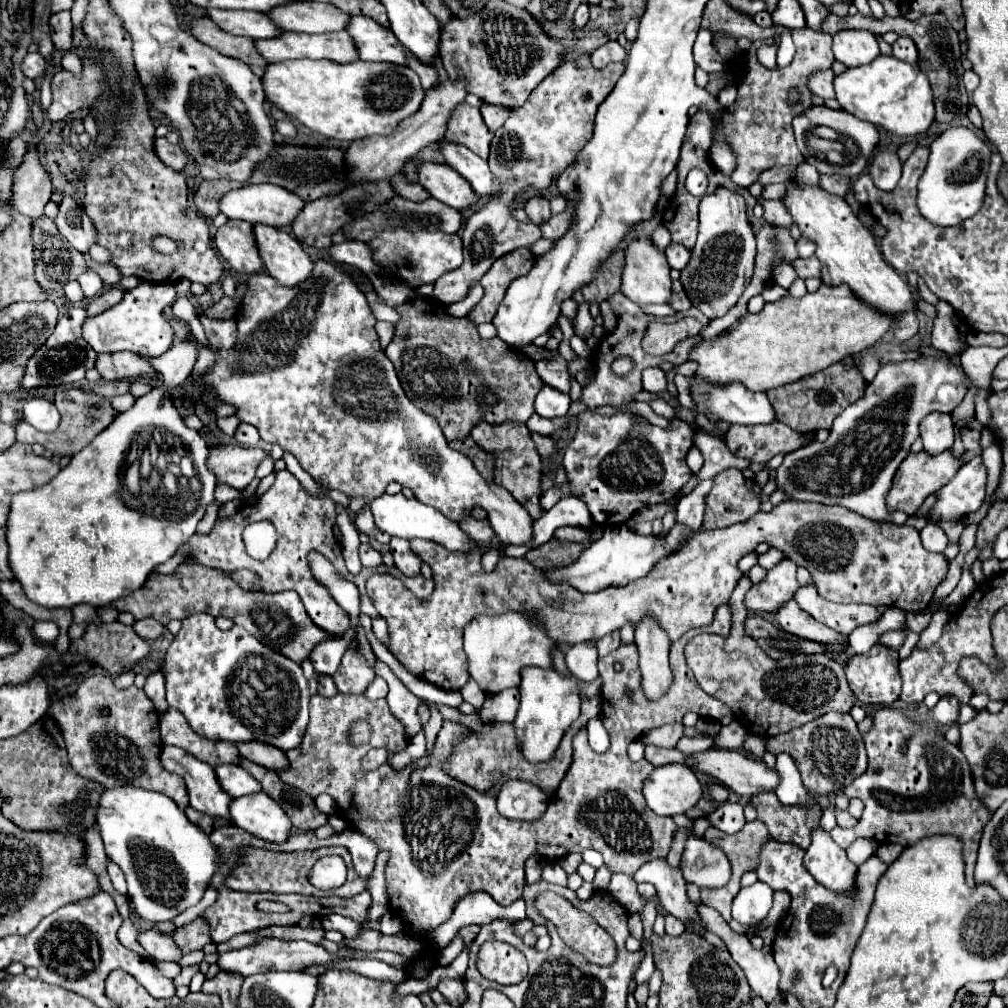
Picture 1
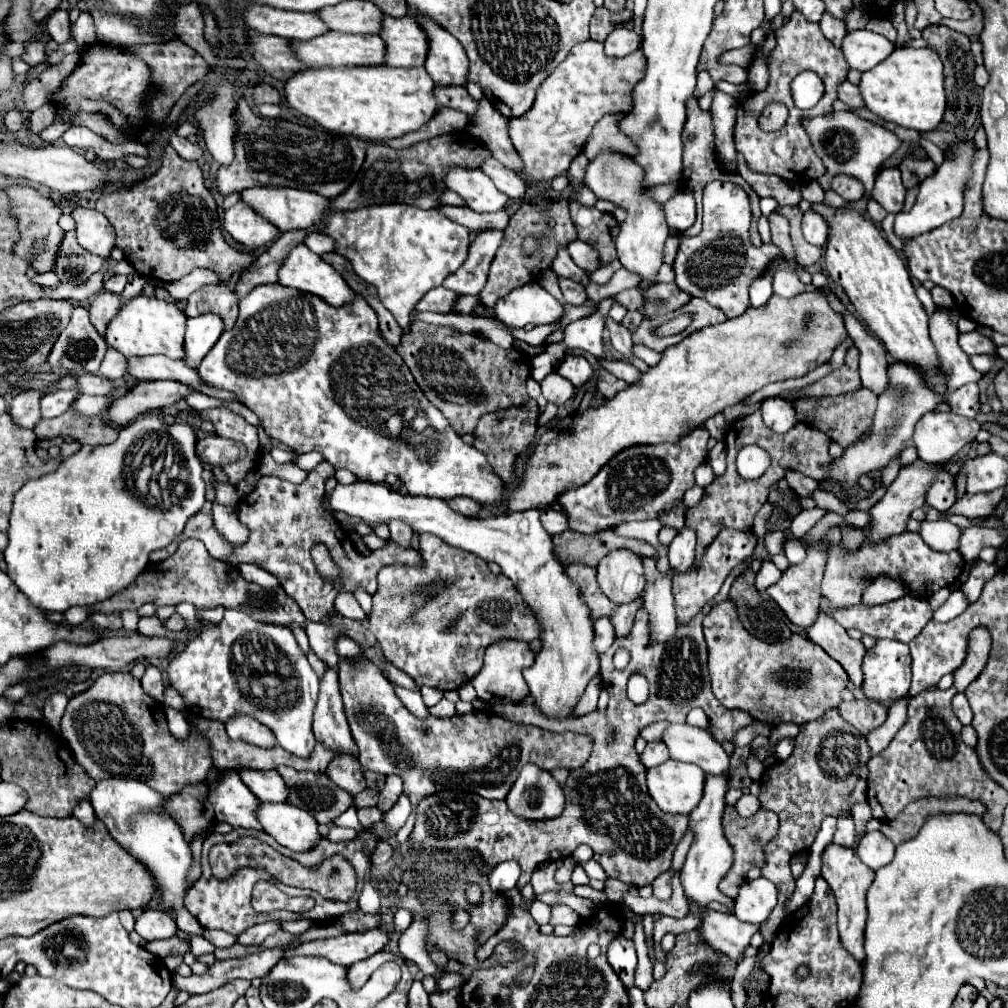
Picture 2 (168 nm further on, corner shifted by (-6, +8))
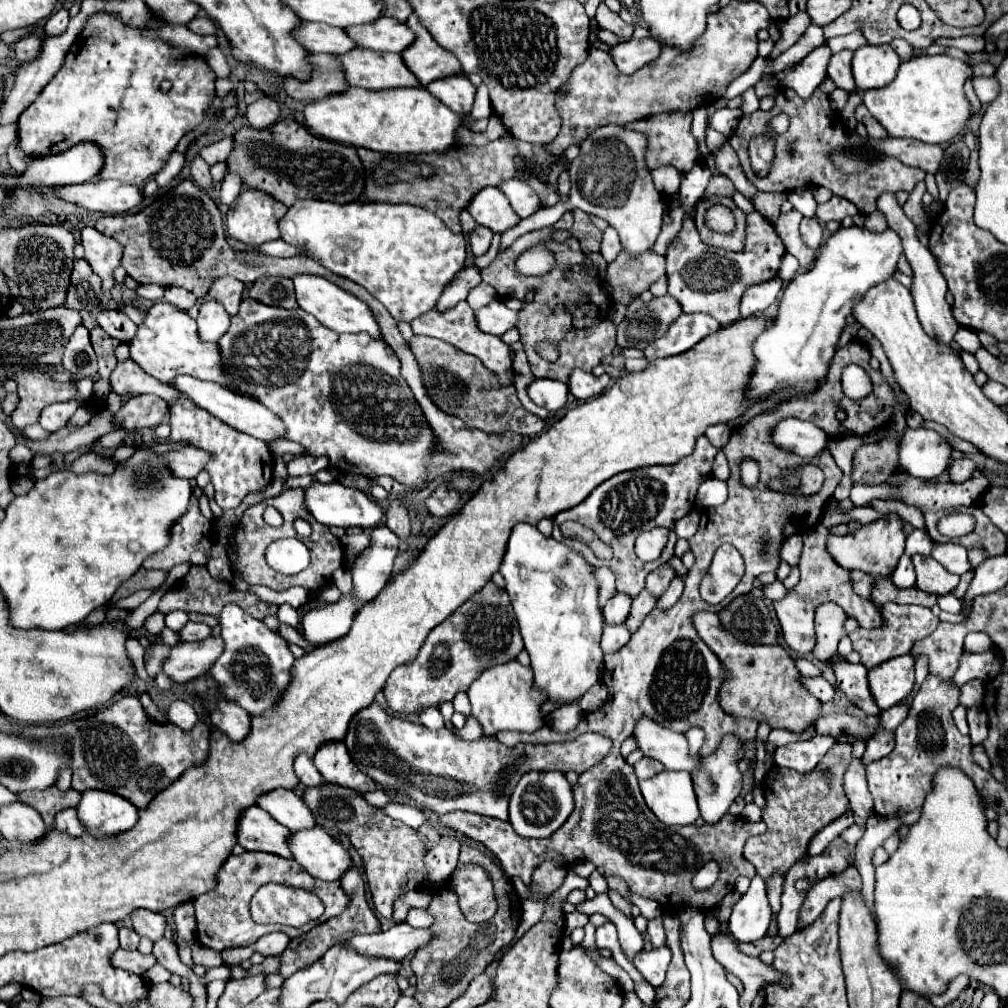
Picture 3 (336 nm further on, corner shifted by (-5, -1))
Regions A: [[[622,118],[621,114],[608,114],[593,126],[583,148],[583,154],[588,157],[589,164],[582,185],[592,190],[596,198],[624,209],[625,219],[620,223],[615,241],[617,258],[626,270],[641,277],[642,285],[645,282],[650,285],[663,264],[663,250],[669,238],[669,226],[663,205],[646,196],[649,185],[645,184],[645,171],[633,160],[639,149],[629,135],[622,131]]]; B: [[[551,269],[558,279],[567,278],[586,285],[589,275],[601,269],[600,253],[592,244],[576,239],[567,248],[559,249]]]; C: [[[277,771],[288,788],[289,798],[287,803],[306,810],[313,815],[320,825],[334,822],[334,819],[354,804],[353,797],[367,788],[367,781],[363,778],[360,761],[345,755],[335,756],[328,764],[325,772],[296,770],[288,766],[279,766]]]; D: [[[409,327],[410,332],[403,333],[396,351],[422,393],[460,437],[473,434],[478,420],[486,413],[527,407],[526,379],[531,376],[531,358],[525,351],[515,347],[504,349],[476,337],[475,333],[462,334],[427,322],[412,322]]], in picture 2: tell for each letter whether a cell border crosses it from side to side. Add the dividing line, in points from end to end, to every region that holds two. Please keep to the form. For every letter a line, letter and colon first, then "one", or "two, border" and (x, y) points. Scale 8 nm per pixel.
A: two, border (632, 157), (622, 151), (604, 149), (600, 150), (589, 160)
B: two, border (566, 248), (571, 259), (588, 275)
C: two, border (325, 772), (339, 786), (352, 797)
D: one

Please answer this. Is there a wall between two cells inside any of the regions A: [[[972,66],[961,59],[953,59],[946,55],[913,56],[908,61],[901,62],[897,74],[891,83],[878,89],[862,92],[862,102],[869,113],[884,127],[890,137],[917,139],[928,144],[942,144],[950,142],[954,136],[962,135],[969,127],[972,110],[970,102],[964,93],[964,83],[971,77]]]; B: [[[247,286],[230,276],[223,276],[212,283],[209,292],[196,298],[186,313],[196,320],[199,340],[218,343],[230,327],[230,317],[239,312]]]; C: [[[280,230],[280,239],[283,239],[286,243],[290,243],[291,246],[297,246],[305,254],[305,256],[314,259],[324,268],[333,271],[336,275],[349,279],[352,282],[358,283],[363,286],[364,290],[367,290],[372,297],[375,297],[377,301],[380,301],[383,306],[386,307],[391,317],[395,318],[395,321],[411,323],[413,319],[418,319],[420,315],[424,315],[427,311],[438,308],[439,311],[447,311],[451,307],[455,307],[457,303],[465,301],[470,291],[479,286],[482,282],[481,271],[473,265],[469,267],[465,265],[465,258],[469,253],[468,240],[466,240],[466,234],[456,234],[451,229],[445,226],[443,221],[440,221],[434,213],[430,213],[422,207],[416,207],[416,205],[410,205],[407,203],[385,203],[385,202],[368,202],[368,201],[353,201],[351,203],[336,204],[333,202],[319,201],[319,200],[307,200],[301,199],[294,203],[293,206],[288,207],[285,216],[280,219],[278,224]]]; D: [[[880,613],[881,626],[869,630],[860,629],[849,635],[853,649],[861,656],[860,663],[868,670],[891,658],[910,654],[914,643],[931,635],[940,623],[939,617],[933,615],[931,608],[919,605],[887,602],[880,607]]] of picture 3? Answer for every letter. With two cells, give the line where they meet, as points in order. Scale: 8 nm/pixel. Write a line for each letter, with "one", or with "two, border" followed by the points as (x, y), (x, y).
A: one
B: two, border (230, 316), (218, 302), (210, 299), (199, 308), (196, 320)
C: two, border (464, 266), (444, 287), (436, 300), (436, 306)
D: one

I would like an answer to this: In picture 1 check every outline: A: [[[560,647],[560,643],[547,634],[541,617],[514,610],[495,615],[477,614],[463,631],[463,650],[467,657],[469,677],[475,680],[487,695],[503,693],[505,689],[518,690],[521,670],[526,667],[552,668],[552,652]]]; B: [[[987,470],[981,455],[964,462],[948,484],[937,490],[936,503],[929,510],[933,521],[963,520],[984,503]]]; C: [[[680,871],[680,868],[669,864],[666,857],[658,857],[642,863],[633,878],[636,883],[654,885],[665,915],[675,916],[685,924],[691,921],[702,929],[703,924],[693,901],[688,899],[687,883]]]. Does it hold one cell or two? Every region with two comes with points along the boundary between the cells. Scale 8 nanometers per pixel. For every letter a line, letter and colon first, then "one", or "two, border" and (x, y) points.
A: one
B: one
C: one

